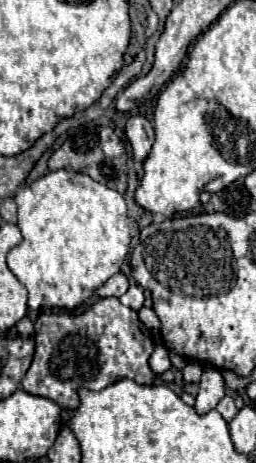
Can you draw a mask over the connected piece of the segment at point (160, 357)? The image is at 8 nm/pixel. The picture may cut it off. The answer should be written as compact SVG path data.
M157 342L155 346L155 352L151 354L151 368L155 374L163 374L171 368L171 362L169 362L169 354L165 350L165 346L161 342Z

